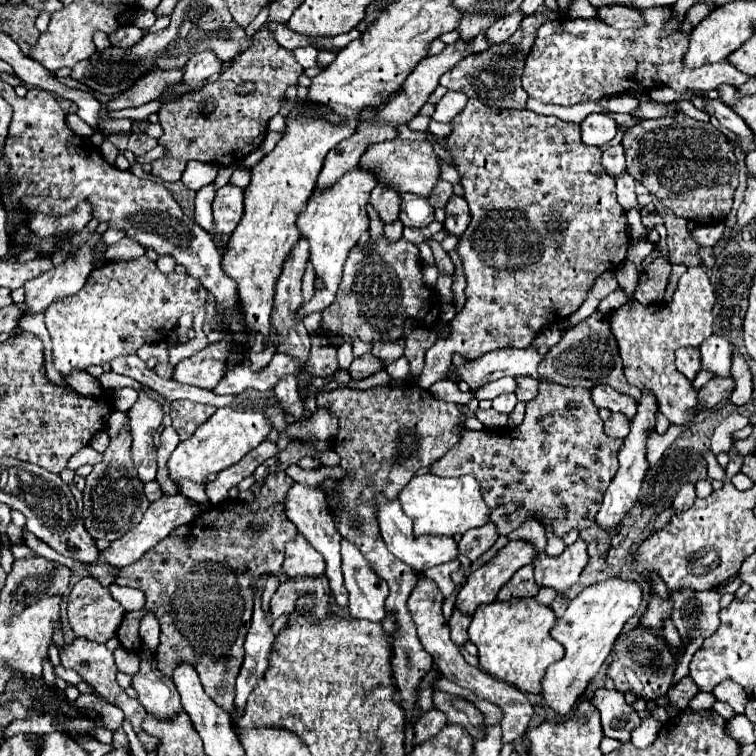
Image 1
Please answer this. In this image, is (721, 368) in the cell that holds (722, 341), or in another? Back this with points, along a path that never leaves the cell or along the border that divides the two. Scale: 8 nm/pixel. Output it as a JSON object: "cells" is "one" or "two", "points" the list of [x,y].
{"cells":"one","points":[[721,355]]}

